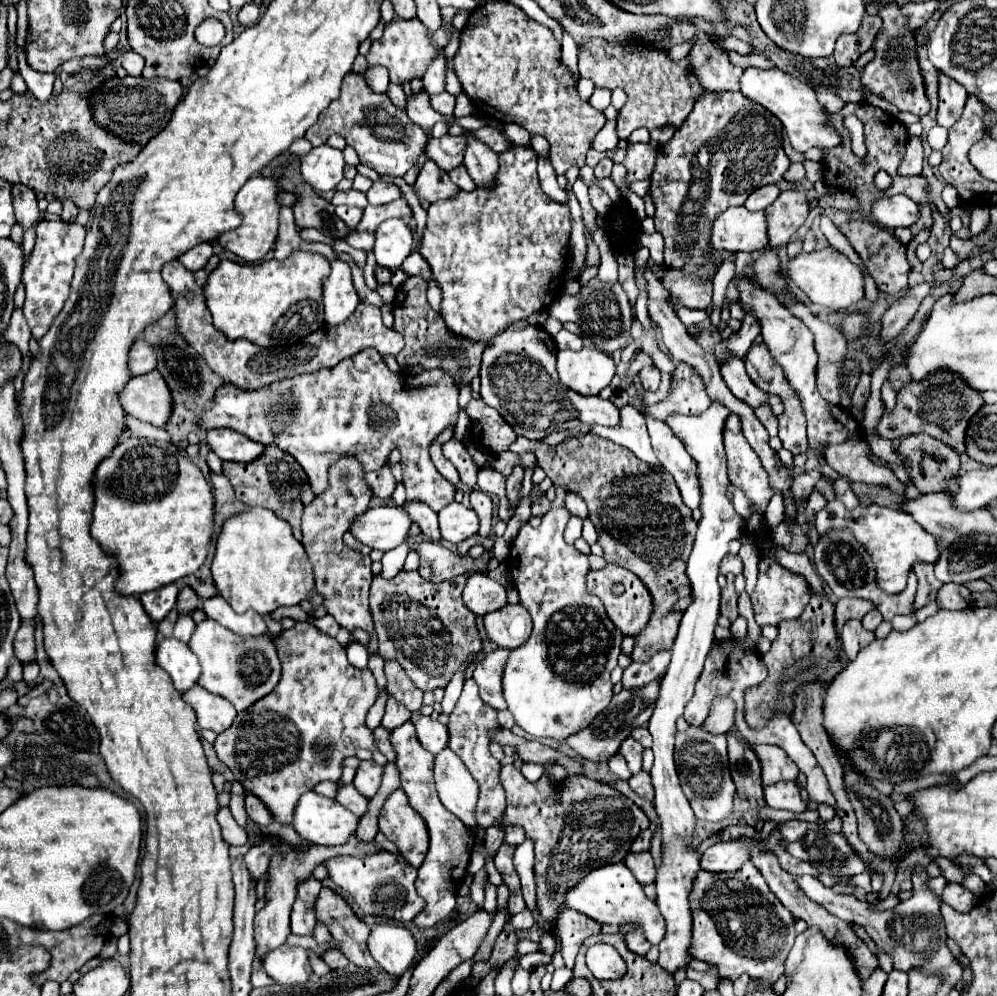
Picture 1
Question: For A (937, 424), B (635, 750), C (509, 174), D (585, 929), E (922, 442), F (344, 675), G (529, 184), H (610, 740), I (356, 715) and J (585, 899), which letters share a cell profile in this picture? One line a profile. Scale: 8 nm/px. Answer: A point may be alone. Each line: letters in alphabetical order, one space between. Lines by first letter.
A
B
C G
D
E
F I
H
J

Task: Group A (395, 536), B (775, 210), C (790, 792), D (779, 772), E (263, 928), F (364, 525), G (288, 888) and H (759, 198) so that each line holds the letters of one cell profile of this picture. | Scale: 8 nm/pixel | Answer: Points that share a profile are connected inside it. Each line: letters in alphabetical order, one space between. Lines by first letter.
A F
B
C
D
E G
H

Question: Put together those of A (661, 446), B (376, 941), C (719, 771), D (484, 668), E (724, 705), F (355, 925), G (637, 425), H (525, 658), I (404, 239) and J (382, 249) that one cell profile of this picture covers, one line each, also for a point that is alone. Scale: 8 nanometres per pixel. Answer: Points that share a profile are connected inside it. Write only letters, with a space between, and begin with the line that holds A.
A
B
C
D
E
F
G
H
I J

